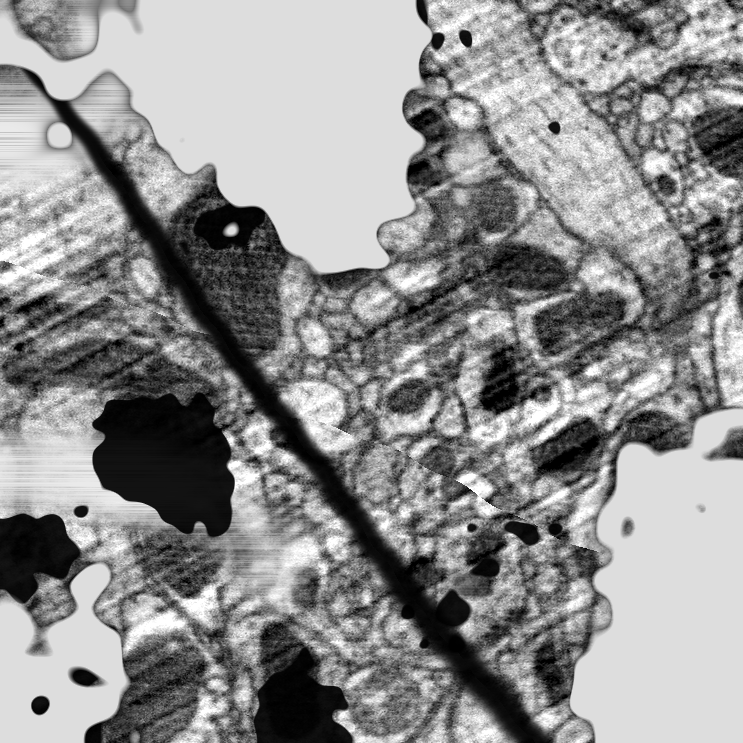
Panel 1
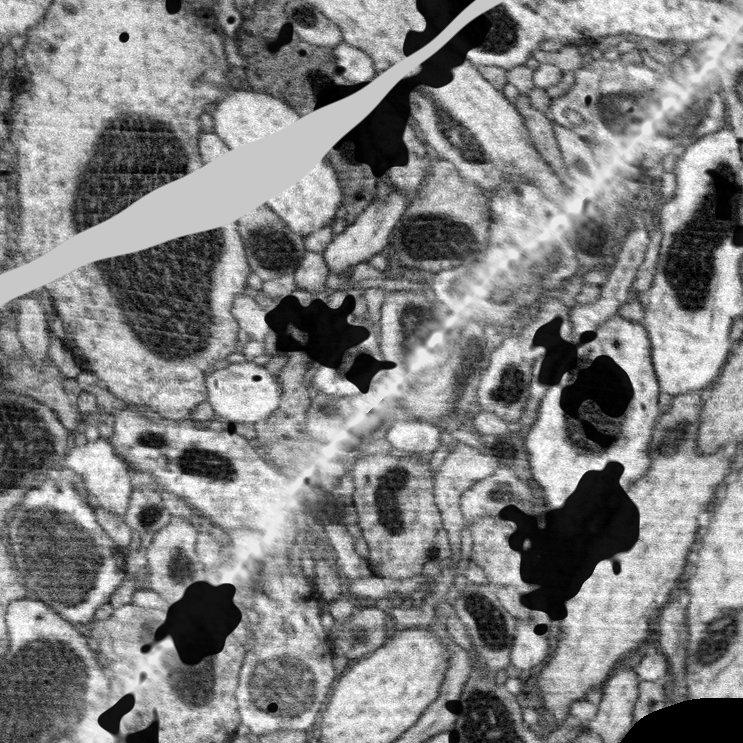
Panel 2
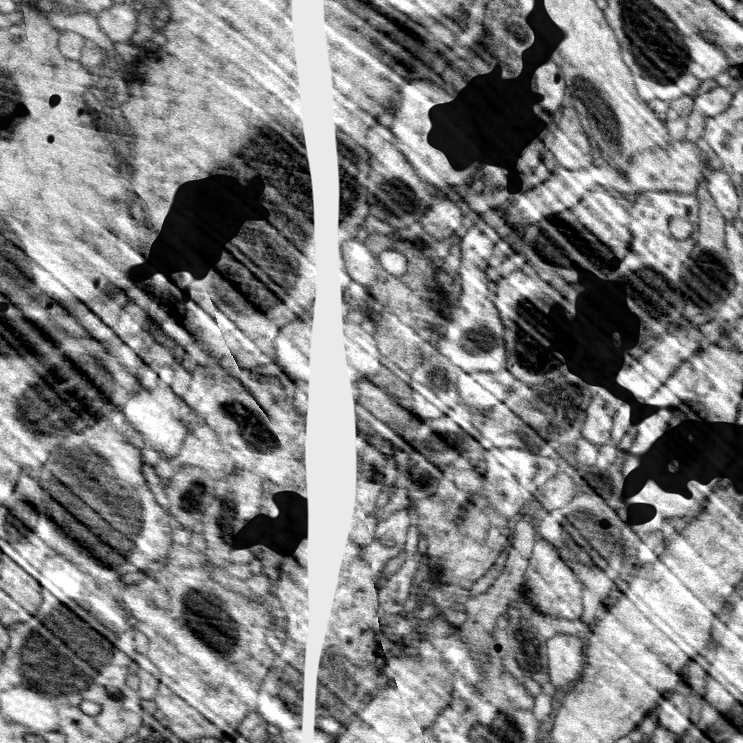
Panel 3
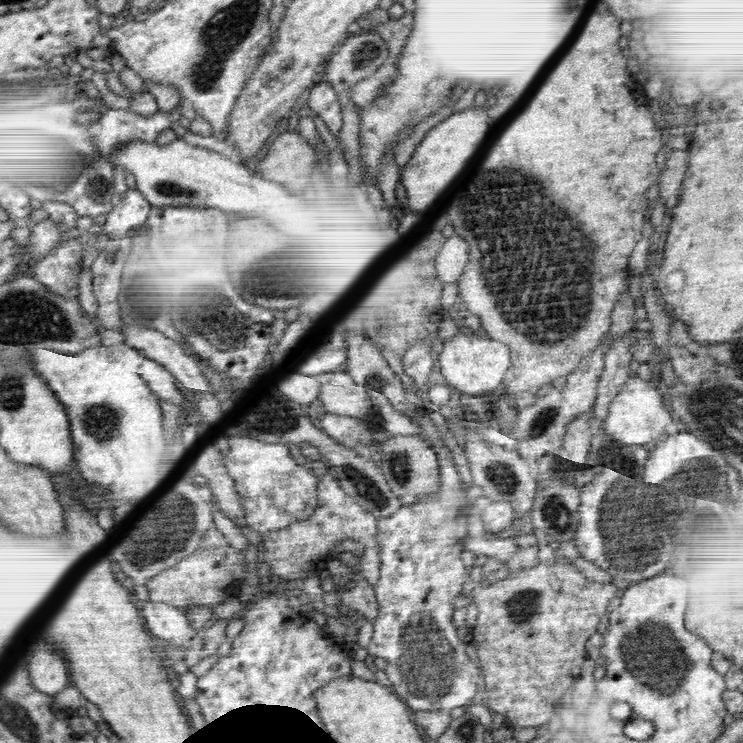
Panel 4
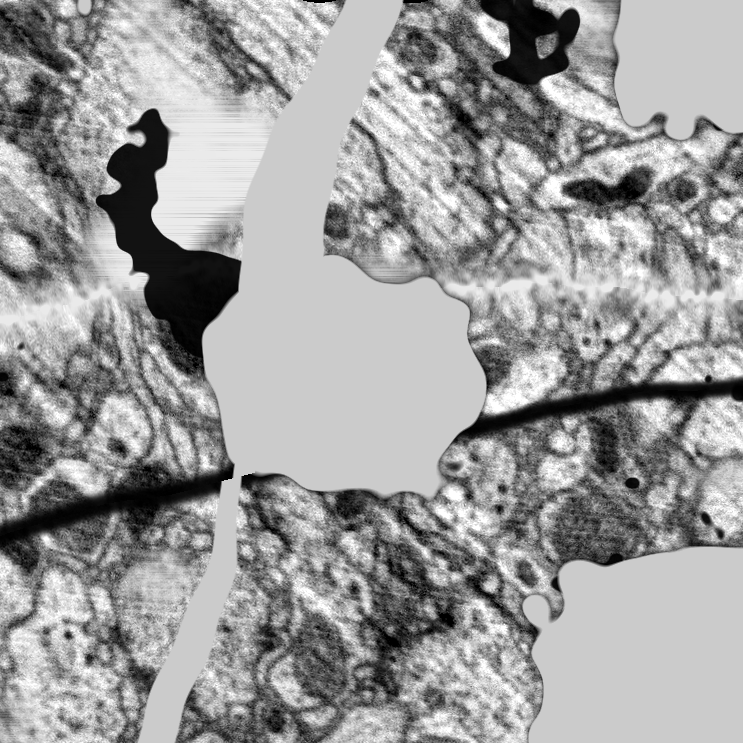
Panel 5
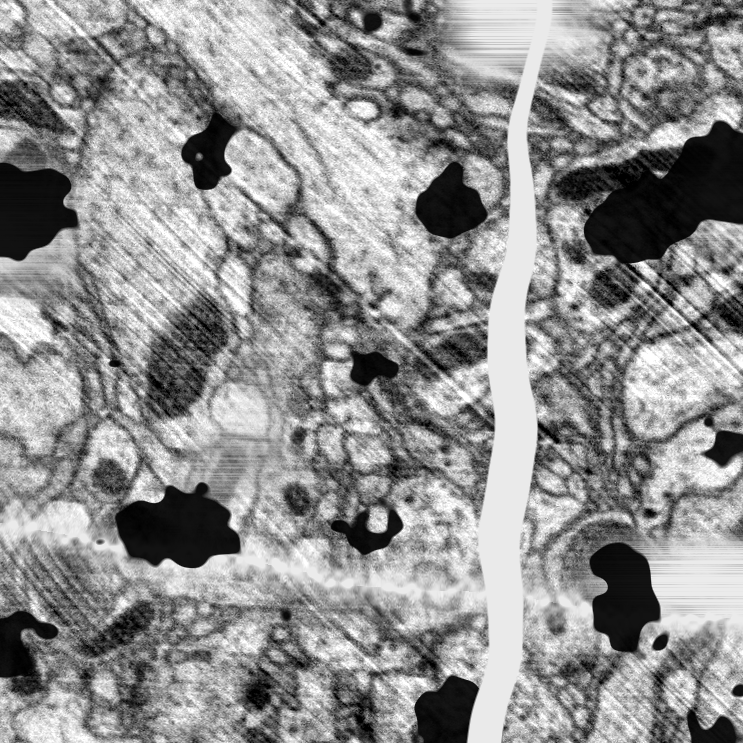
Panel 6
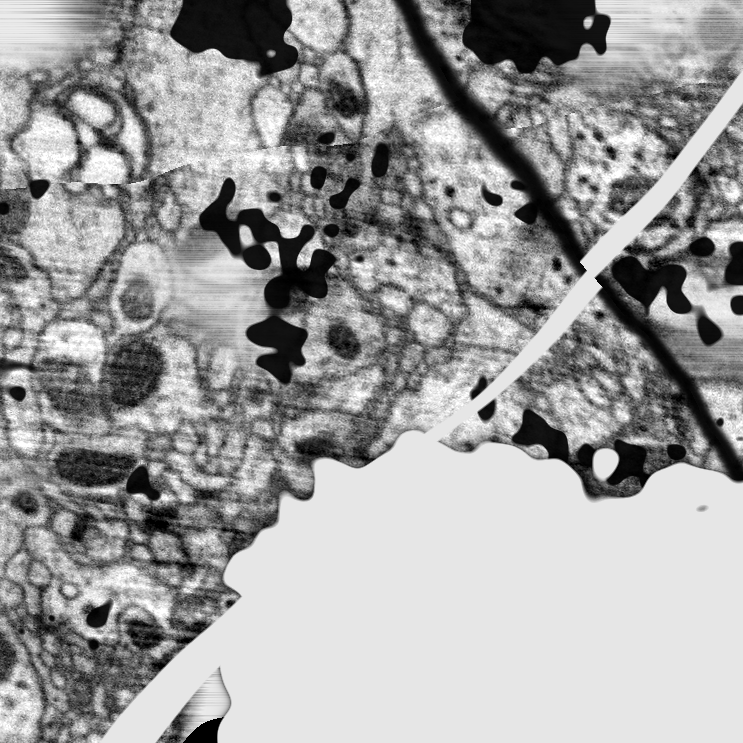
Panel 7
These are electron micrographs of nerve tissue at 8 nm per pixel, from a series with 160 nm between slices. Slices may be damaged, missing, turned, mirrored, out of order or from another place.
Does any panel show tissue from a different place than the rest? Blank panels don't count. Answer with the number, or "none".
none

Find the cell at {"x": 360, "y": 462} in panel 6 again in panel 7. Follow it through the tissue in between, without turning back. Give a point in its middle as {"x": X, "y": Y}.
{"x": 430, "y": 326}

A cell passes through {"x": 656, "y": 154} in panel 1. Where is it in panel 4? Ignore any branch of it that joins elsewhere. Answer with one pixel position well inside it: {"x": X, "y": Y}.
{"x": 130, "y": 212}

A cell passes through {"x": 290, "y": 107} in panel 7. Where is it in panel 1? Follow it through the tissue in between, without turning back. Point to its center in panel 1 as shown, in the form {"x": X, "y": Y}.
{"x": 318, "y": 341}

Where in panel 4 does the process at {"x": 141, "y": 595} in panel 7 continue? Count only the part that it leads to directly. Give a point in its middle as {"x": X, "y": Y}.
{"x": 653, "y": 664}

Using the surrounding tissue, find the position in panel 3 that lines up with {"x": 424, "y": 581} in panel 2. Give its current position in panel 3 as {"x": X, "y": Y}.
{"x": 479, "y": 597}

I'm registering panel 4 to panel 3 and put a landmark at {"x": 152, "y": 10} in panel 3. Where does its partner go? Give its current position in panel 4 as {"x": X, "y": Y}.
{"x": 633, "y": 43}

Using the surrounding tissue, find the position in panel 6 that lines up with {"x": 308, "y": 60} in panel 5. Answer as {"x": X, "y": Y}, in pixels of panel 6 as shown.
{"x": 288, "y": 106}

